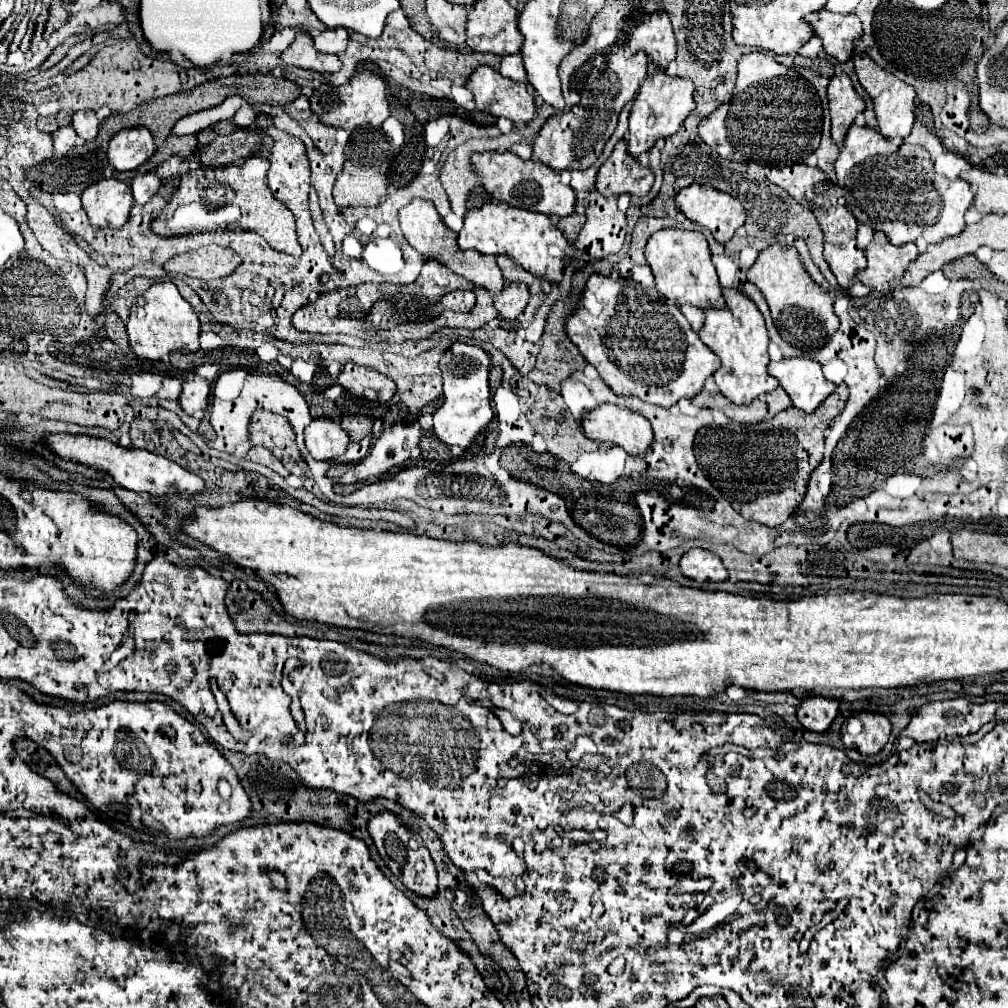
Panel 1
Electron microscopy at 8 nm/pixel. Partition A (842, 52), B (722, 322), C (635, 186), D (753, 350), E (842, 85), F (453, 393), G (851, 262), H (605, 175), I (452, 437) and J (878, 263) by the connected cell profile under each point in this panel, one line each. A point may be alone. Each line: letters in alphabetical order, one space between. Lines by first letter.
A
B D
C H
E
F I
G
J

